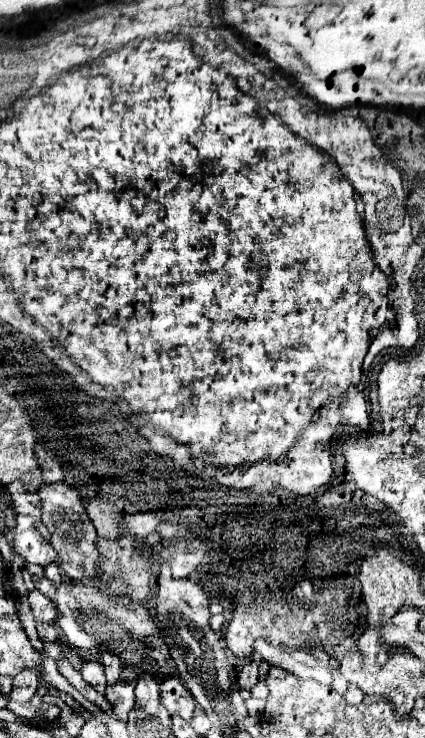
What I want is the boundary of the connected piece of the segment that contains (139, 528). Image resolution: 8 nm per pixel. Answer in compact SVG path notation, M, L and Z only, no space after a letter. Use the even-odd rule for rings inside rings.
M139 512L134 516L126 517L127 529L129 533L135 538L146 538L148 534L156 533L156 526L158 526L158 518L152 512Z

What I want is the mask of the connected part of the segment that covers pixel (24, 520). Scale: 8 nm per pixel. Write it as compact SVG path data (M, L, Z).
M20 516L16 534L14 534L14 548L16 552L28 562L28 564L38 564L38 566L48 566L56 562L56 552L46 542L40 532L34 526L34 520L30 516Z

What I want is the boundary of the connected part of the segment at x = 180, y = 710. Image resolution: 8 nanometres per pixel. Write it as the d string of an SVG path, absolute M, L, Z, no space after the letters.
M168 678L160 684L160 702L172 716L180 716L184 720L190 720L196 710L196 700L178 678Z

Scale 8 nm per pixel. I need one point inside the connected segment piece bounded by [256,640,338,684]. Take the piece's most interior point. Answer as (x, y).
(316, 665)

